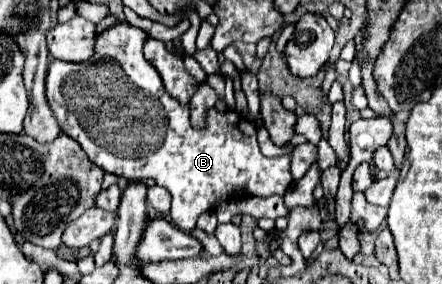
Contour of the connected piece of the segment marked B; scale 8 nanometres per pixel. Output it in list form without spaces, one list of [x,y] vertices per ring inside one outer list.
[[[127,22],[113,24],[111,28],[97,34],[93,58],[89,62],[63,62],[53,60],[47,70],[47,100],[59,122],[61,132],[79,142],[87,152],[89,160],[101,170],[125,178],[127,182],[143,182],[153,178],[157,186],[171,194],[171,218],[177,228],[191,230],[199,214],[213,212],[221,200],[231,196],[285,196],[287,188],[293,186],[289,170],[291,156],[265,158],[257,144],[257,128],[239,116],[235,110],[219,112],[215,106],[207,112],[203,128],[193,128],[189,106],[181,106],[165,90],[161,76],[155,66],[143,56],[143,44],[149,34]]]

